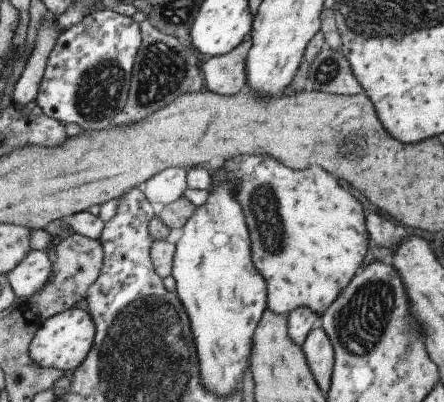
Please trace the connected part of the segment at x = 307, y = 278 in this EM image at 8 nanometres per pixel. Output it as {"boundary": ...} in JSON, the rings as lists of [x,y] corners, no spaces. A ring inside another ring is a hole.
{"boundary":[[[236,157],[226,161],[220,171],[212,173],[216,173],[216,177],[210,179],[208,192],[210,187],[222,181],[220,177],[230,175],[240,179],[238,201],[244,209],[244,219],[250,235],[252,265],[265,283],[266,309],[276,315],[286,315],[292,309],[306,307],[312,313],[322,315],[328,309],[328,305],[338,297],[338,293],[348,285],[348,281],[356,275],[356,269],[360,267],[360,261],[366,255],[368,233],[364,227],[362,205],[322,169],[308,167],[304,171],[288,171],[270,157]]]}

